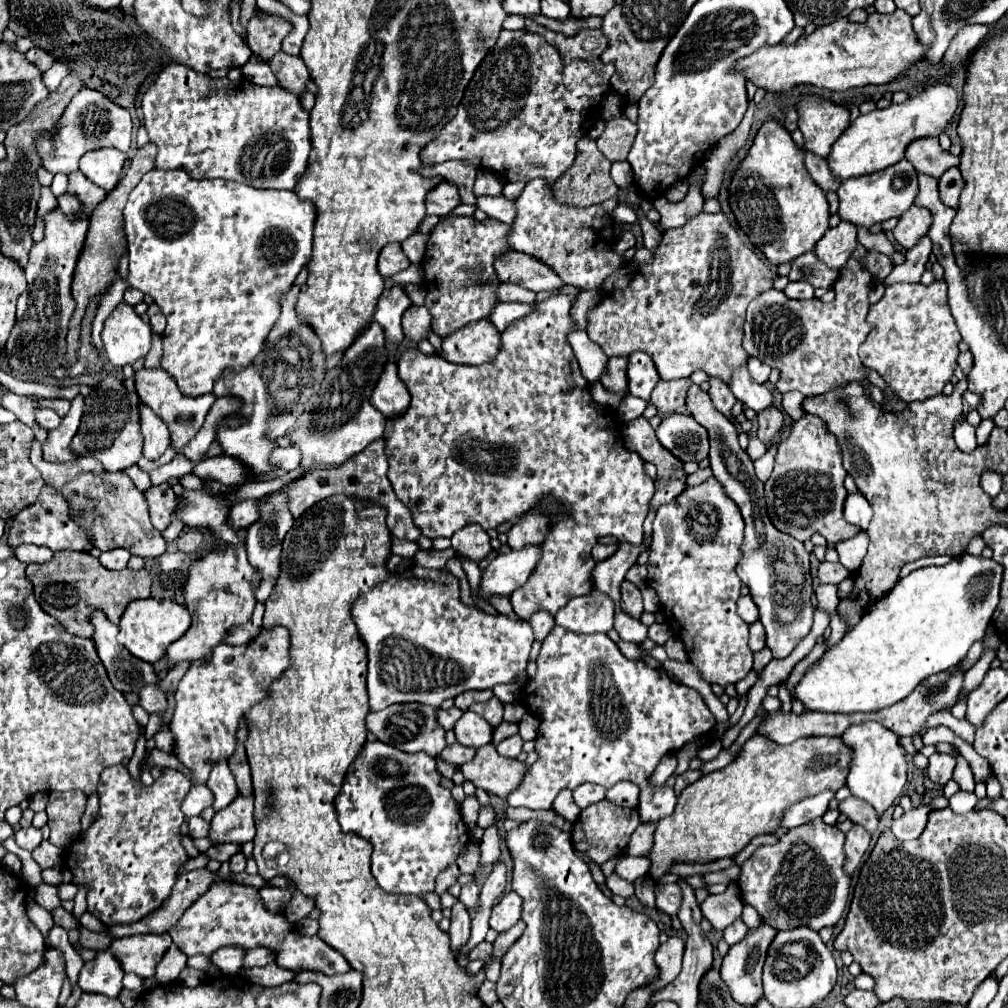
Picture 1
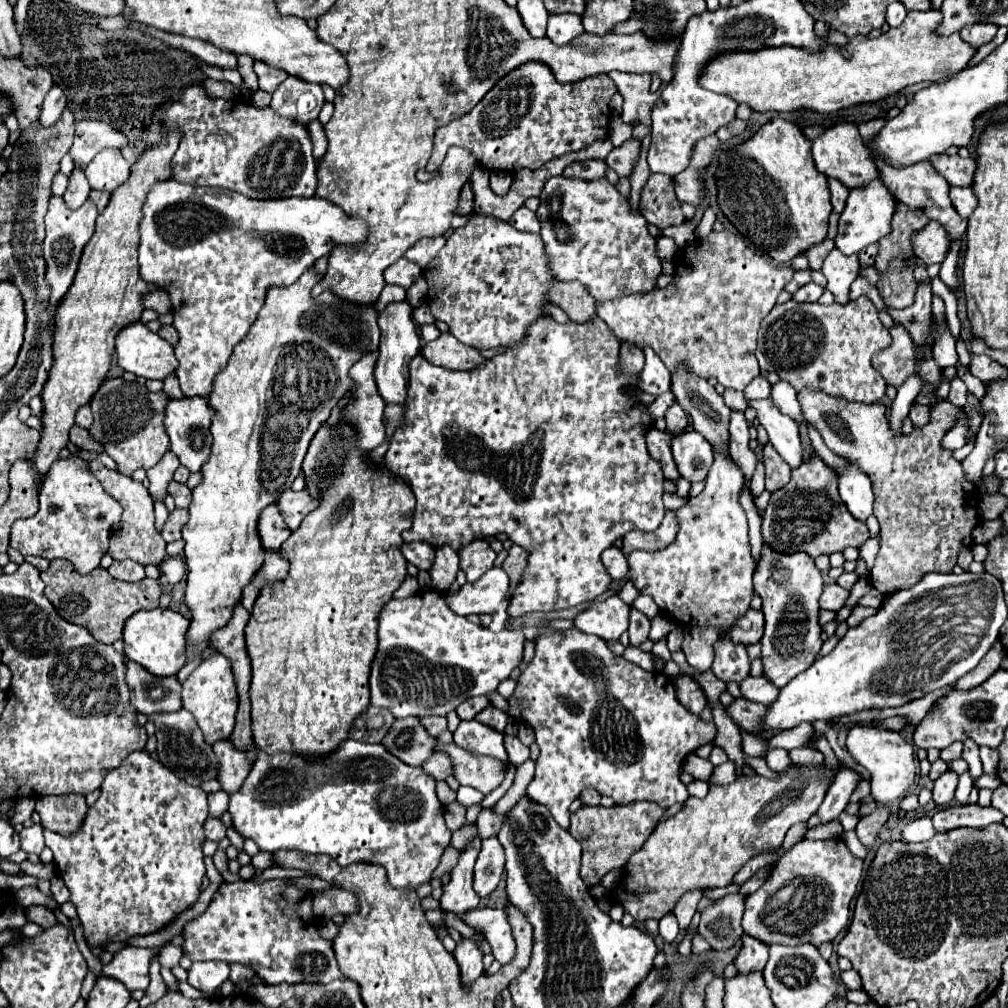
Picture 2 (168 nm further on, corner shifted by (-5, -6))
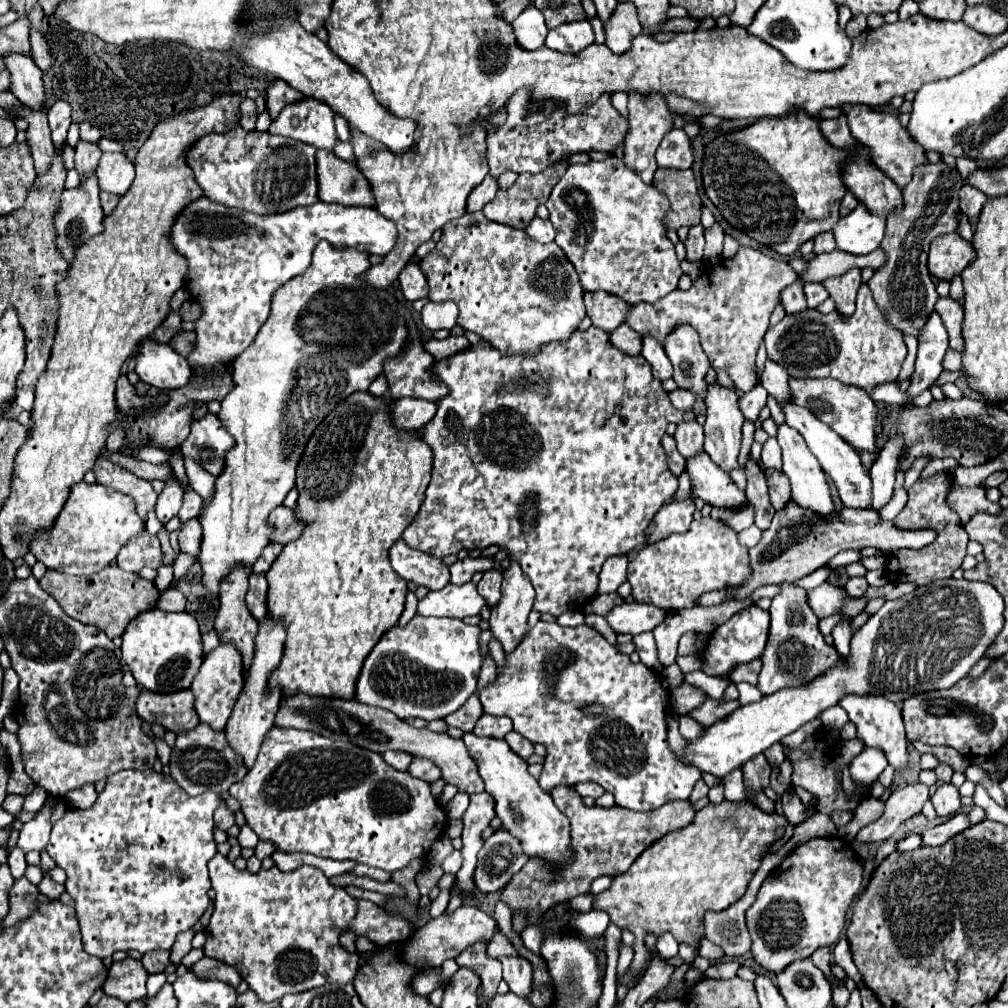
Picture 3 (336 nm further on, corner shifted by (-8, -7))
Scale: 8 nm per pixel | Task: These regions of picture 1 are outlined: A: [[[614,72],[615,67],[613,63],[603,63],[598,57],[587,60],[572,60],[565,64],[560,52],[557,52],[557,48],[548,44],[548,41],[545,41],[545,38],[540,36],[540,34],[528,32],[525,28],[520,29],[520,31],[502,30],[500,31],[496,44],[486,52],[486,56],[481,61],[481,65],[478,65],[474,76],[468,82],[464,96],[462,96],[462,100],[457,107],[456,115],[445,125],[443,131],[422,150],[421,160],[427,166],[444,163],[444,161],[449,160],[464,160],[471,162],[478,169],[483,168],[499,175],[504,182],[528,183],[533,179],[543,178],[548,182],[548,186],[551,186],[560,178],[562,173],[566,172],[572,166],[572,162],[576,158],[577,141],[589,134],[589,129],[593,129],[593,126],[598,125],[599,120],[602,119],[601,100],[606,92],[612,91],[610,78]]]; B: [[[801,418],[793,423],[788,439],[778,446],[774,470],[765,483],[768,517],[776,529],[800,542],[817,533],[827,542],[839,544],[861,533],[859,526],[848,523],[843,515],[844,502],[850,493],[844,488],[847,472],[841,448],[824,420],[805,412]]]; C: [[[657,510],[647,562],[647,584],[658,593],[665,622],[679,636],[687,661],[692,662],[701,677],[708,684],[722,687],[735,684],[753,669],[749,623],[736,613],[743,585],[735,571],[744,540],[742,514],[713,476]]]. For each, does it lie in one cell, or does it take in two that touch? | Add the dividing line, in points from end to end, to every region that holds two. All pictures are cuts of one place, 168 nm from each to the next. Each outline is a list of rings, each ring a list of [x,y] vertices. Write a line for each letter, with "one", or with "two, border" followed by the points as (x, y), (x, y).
A: one
B: one
C: one

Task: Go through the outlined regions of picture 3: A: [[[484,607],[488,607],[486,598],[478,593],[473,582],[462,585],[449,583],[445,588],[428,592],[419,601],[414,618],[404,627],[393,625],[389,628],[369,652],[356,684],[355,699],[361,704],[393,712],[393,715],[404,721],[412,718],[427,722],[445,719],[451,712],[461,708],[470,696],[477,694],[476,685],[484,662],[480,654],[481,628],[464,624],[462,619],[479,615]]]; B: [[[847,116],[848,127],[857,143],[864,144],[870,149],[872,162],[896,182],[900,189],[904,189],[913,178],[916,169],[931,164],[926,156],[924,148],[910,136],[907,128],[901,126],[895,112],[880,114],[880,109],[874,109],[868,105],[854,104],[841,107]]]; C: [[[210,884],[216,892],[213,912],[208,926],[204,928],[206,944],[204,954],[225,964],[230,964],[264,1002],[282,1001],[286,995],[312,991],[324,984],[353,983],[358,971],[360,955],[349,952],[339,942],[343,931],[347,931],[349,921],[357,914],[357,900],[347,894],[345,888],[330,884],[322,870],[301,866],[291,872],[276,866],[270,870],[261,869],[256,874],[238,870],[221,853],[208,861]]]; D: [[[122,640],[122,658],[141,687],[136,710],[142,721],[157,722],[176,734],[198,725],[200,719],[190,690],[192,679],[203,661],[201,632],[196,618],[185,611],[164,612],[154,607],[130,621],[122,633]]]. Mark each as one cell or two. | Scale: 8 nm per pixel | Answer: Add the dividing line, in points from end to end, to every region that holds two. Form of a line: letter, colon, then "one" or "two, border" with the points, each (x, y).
A: two, border (417, 613), (424, 616), (447, 616), (461, 619)
B: one
C: one
D: two, border (141, 687), (158, 692), (189, 689)

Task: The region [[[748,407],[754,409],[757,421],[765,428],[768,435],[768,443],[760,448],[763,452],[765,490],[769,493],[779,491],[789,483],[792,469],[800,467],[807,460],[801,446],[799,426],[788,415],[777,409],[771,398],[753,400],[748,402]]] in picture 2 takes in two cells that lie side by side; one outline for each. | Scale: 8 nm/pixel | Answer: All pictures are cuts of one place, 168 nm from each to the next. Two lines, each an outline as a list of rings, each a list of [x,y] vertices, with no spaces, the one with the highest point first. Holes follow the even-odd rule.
[[[771,398],[753,400],[748,402],[748,407],[756,412],[757,421],[767,431],[768,443],[773,445],[773,449],[786,465],[793,469],[806,462],[799,426],[788,415],[777,409]]]
[[[767,443],[760,449],[763,452],[765,490],[769,493],[779,491],[789,483],[792,469],[783,459],[780,459],[780,455],[773,449],[771,443]]]

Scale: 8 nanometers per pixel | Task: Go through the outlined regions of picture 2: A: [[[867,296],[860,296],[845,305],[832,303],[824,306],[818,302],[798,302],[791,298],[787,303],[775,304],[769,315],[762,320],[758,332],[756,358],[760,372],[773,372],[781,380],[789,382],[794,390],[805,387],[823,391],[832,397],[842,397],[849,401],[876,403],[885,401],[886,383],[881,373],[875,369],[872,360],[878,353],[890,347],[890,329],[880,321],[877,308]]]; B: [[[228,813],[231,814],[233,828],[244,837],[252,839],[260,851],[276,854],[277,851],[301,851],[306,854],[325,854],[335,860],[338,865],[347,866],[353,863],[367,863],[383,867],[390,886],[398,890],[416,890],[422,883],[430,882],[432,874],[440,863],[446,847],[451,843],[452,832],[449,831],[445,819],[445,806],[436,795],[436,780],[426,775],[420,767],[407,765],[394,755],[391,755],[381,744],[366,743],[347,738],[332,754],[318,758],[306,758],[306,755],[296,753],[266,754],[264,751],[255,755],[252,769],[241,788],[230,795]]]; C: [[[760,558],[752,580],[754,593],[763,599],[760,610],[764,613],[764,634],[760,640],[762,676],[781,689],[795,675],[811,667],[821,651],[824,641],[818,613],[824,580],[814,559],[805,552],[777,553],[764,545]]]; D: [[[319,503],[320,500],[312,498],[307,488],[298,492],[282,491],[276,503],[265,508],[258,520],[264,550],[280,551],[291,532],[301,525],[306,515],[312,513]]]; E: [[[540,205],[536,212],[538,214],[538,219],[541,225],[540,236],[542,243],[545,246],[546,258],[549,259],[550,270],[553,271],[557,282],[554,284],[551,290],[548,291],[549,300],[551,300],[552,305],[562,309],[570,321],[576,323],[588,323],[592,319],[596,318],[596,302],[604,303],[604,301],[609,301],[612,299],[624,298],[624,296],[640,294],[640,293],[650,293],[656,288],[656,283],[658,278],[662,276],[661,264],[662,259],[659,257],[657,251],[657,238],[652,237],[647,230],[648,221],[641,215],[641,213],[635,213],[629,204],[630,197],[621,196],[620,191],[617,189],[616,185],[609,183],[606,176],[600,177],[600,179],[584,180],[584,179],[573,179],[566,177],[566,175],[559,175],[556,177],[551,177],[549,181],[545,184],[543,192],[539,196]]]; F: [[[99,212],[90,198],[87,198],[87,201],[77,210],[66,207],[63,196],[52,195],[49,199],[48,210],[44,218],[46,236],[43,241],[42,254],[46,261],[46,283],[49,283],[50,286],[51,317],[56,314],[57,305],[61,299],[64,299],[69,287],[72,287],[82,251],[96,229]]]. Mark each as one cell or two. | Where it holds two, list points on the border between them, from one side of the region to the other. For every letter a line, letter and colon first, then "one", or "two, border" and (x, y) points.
A: one
B: one
C: one
D: two, border (276, 503), (276, 507), (285, 525), (291, 531)
E: two, border (557, 280), (576, 280), (582, 282), (596, 301)
F: one

